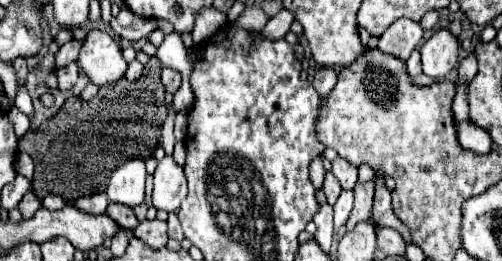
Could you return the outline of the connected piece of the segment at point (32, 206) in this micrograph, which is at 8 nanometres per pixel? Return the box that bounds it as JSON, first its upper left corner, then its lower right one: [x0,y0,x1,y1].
[18,191,40,219]

